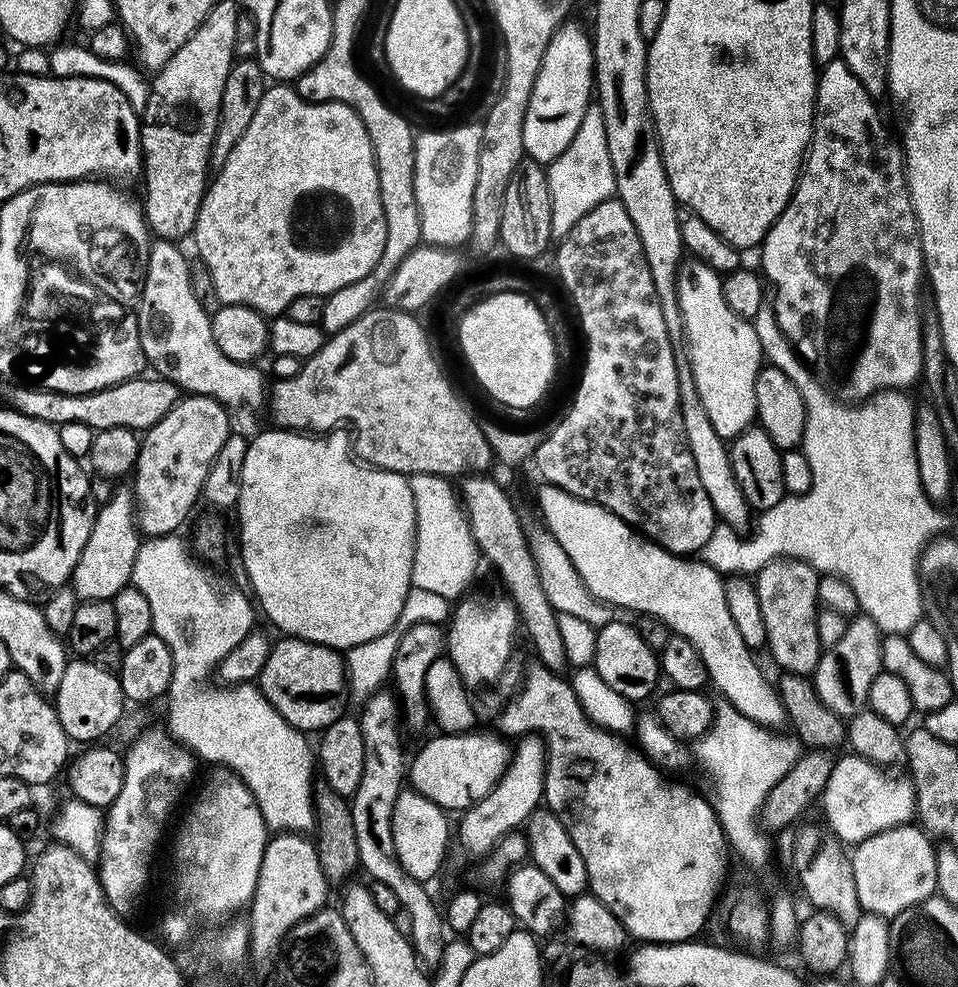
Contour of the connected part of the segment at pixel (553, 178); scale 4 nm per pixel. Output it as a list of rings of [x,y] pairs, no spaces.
[[[598,104],[588,106],[574,138],[562,155],[547,165],[546,171],[551,194],[551,236],[553,241],[559,242],[594,206],[615,195],[616,179],[606,142],[605,120]]]

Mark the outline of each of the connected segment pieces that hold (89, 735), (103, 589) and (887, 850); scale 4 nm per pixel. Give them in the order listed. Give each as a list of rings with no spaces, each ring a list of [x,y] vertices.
[[[72,658],[67,661],[65,666],[65,673],[62,674],[61,684],[57,687],[56,692],[54,693],[54,705],[57,712],[57,718],[60,719],[62,730],[65,731],[65,734],[68,735],[69,741],[76,742],[76,740],[92,740],[88,742],[100,742],[104,735],[107,734],[111,728],[115,729],[120,723],[120,717],[125,715],[126,712],[126,701],[124,698],[124,691],[120,685],[120,677],[115,671],[103,668],[102,665],[93,662],[88,658]]]
[[[105,503],[97,511],[90,538],[86,538],[86,546],[82,546],[82,554],[72,571],[70,585],[80,602],[112,600],[123,588],[129,587],[142,536],[136,527],[133,509],[115,508],[114,505]]]
[[[909,822],[874,834],[851,849],[857,902],[865,913],[891,918],[936,892],[936,848],[928,839],[923,827]]]

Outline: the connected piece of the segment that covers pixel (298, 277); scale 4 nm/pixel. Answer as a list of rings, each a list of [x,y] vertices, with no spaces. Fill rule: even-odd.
[[[276,82],[265,87],[262,102],[258,102],[258,110],[254,110],[254,118],[246,128],[246,134],[238,140],[234,150],[219,167],[220,174],[209,183],[194,229],[194,241],[200,251],[203,267],[208,269],[208,278],[212,289],[221,305],[237,304],[261,312],[265,318],[275,318],[287,313],[290,302],[294,298],[302,298],[302,294],[314,294],[327,298],[334,290],[342,290],[342,286],[350,286],[378,266],[378,258],[382,258],[382,250],[386,246],[386,218],[382,214],[382,198],[378,186],[378,170],[372,143],[368,131],[358,114],[350,106],[335,102],[313,102],[304,100],[295,87],[284,82]]]

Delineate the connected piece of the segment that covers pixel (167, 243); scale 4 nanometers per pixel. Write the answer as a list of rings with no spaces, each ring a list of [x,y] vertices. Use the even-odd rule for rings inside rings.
[[[157,239],[155,243],[149,247],[148,250],[148,271],[144,277],[144,291],[142,293],[142,303],[139,305],[140,308],[140,320],[138,319],[138,331],[140,334],[140,341],[142,342],[142,350],[144,351],[145,361],[149,365],[152,364],[156,367],[155,375],[157,377],[169,380],[171,384],[176,385],[177,388],[183,390],[188,394],[195,394],[197,396],[210,396],[213,400],[217,400],[220,404],[227,406],[229,409],[234,408],[256,408],[260,403],[265,403],[266,400],[266,384],[264,388],[264,376],[256,369],[256,366],[249,366],[247,364],[239,364],[234,362],[230,358],[226,358],[226,354],[222,354],[222,350],[218,350],[218,342],[214,342],[212,337],[212,321],[209,313],[204,311],[204,307],[201,306],[200,300],[194,294],[192,289],[192,277],[194,275],[193,269],[188,269],[188,260],[179,252],[177,245],[171,240]]]

